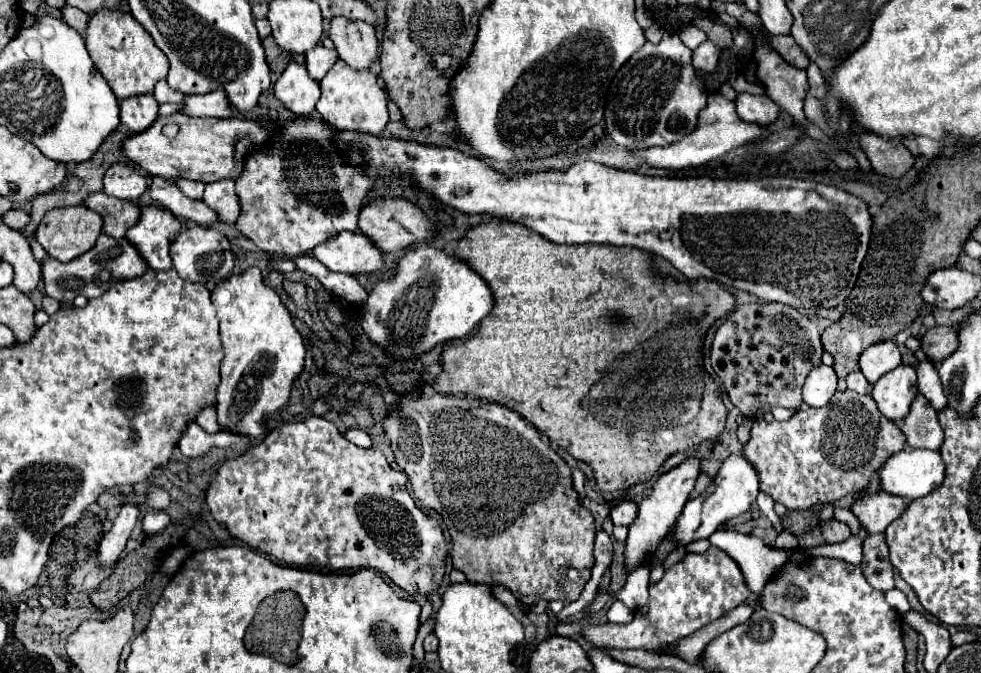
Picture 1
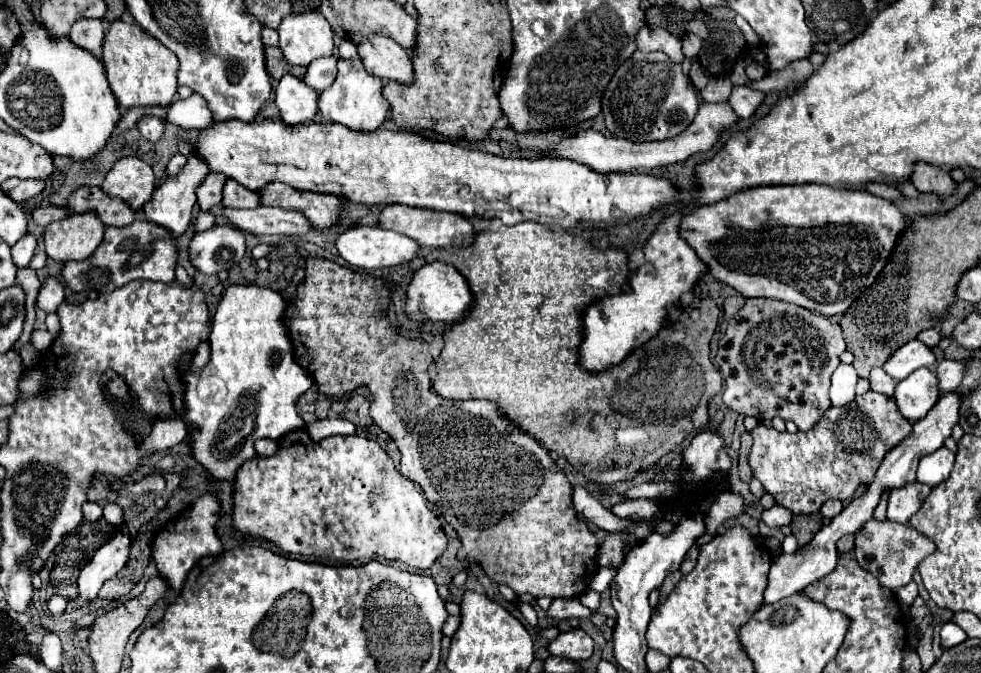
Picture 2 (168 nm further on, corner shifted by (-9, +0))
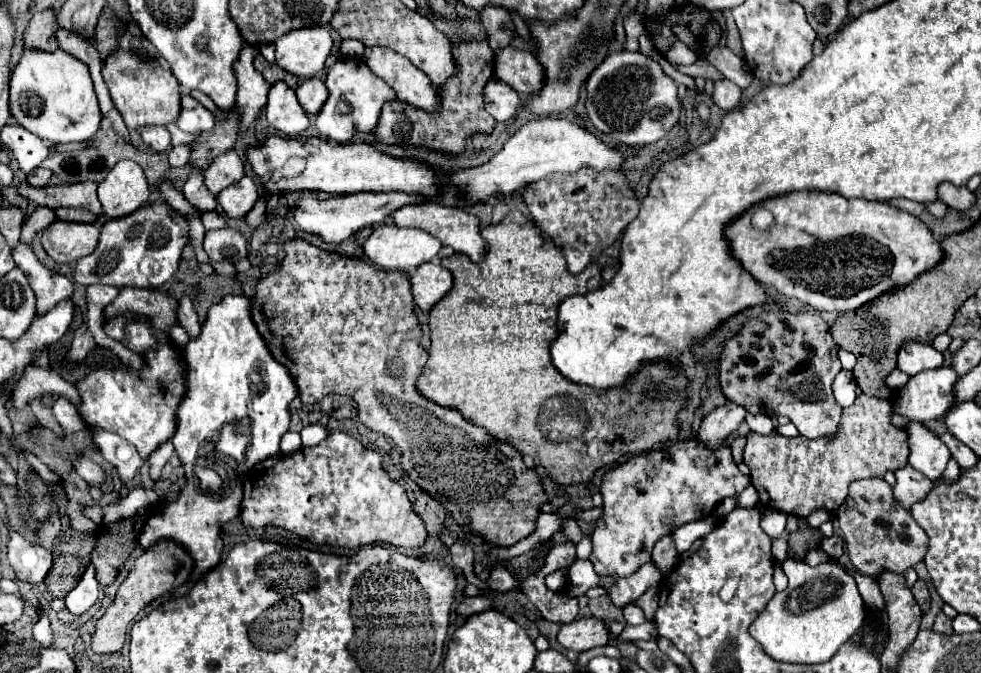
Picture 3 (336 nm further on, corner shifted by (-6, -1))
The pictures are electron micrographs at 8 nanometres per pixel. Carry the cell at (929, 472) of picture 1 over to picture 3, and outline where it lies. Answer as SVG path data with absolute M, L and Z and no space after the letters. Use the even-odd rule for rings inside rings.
M912 422L908 428L910 456L908 464L930 480L938 480L944 472L951 453L940 436L927 425Z

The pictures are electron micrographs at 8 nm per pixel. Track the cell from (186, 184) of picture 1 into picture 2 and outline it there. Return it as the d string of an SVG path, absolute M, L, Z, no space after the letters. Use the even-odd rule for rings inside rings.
M209 173L207 179L197 189L197 203L203 211L209 211L217 203L221 203L221 191L227 177L221 177L221 173Z

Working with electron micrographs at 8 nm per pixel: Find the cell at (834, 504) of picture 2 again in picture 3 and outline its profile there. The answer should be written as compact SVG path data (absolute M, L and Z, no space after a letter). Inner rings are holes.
M825 509L813 511L806 519L810 527L819 528L824 522L830 521L832 514Z

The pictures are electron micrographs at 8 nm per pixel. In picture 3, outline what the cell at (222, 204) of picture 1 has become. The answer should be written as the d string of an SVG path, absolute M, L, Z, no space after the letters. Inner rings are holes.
M250 176L240 178L218 194L218 204L228 218L246 218L258 200L258 186Z

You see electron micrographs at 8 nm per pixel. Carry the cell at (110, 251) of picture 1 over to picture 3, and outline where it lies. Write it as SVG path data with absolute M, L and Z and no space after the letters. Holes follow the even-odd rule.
M168 204L144 206L138 214L130 214L126 218L106 220L100 232L100 242L90 256L78 260L74 270L76 284L110 284L110 286L136 286L136 288L158 288L166 280L174 276L180 264L180 256L184 246L188 244L188 224L186 220L172 210ZM142 258L154 258L160 264L158 274L146 276L140 270Z

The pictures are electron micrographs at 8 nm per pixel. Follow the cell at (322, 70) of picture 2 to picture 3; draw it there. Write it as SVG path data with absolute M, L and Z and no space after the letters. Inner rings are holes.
M308 78L302 84L298 84L296 94L298 94L302 108L308 114L318 114L318 110L322 108L322 104L328 98L328 88L322 78Z

